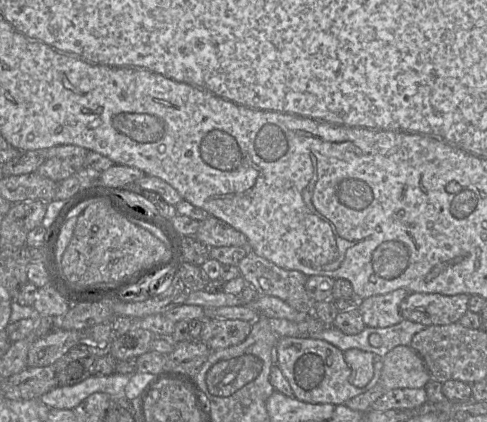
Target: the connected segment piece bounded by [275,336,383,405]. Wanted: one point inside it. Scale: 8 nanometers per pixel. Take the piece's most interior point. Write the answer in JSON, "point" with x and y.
{"point":[316,370]}

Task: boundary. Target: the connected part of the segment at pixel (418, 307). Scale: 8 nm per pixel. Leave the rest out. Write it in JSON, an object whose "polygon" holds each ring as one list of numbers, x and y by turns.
{"polygon":[[412,292,400,304,403,319,423,324,448,325,458,322,468,311,469,295]]}

